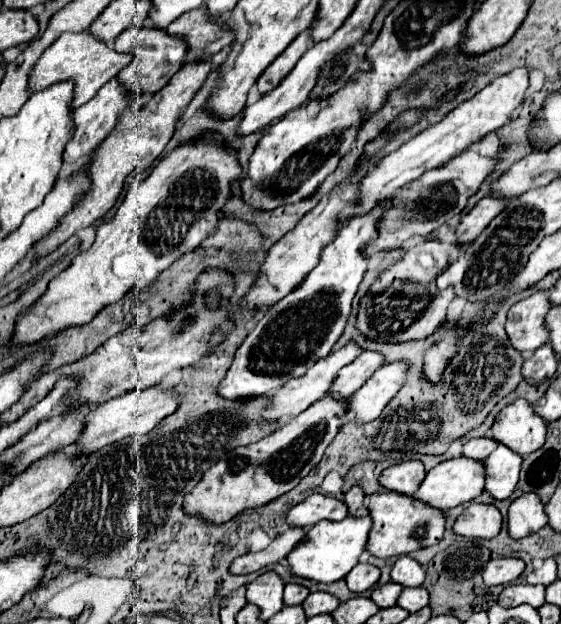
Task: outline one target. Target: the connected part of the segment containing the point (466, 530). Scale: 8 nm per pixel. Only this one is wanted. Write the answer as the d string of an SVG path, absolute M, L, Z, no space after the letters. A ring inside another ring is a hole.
M477 504L471 506L457 518L453 530L455 534L467 538L495 538L503 528L503 516L495 504Z

